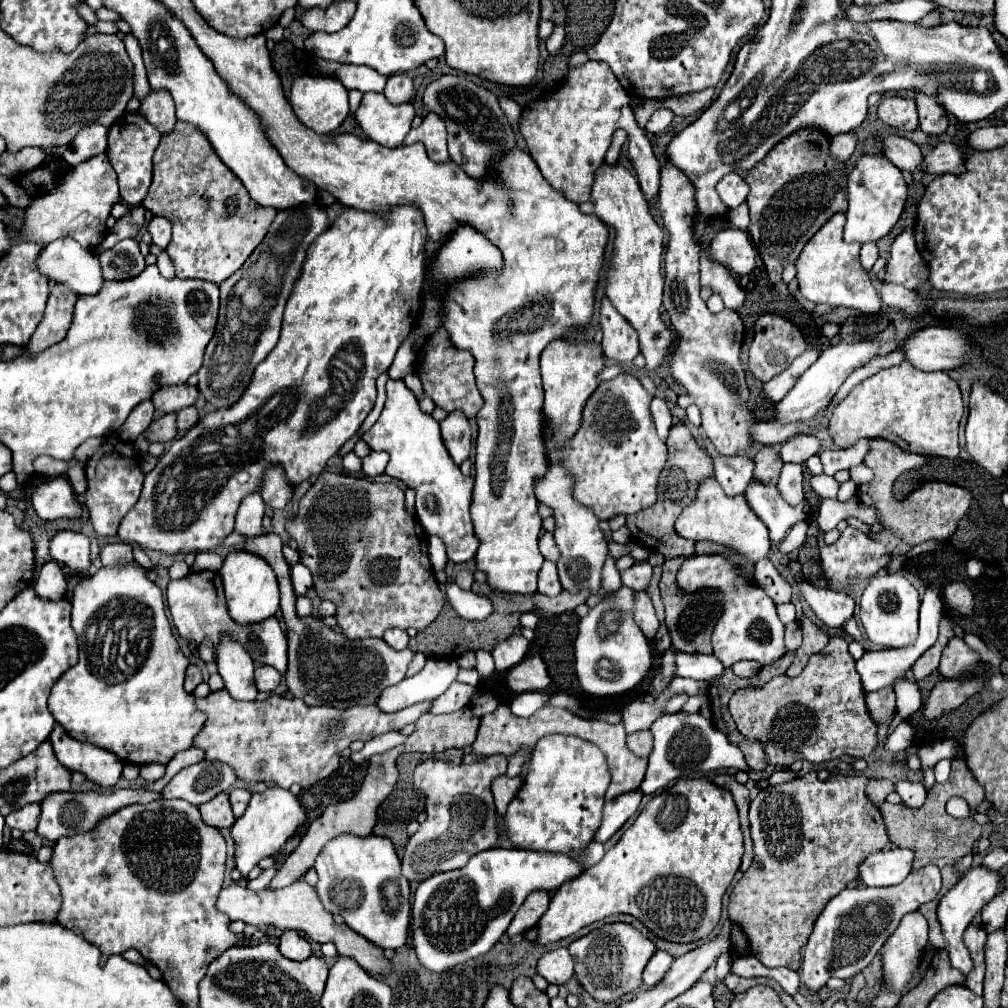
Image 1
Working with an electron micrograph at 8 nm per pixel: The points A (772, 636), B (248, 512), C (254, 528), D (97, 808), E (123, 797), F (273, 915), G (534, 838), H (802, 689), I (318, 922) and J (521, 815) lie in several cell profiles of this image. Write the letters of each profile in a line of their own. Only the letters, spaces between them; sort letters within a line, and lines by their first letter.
A
B C
D E
F I
G J
H

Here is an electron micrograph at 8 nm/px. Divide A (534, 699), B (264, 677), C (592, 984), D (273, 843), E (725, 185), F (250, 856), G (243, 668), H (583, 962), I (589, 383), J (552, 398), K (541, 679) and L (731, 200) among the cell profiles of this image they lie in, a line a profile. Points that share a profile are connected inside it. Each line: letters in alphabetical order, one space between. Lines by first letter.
A
B
C H
D F
E L
G
I J
K

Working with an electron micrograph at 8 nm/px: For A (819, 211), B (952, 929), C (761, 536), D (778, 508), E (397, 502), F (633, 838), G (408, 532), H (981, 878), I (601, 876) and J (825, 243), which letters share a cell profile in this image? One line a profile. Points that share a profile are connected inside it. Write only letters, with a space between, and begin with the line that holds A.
A
B H
C
D
E G
F I
J

